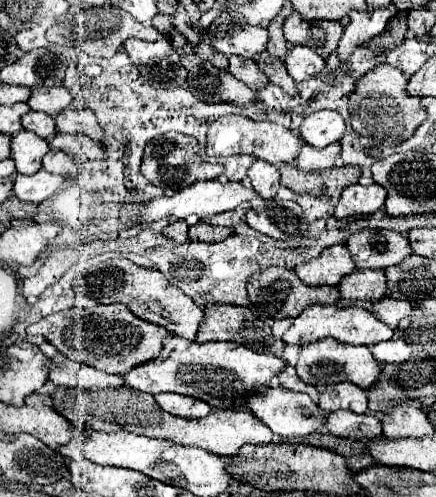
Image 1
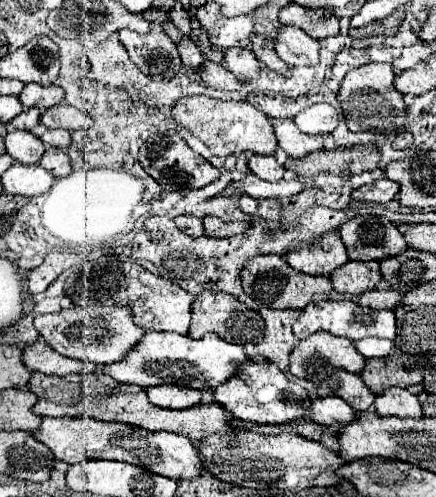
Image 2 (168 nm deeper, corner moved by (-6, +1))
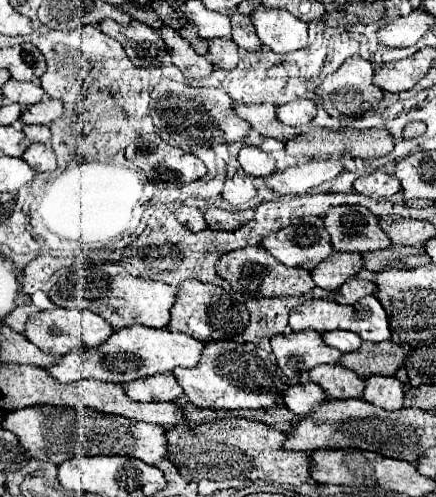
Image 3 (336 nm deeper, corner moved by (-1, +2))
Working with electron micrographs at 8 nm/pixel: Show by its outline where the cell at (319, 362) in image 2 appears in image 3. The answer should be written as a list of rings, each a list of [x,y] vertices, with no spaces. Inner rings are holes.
[[[293,331],[289,335],[275,335],[271,339],[273,353],[281,371],[295,379],[299,373],[309,371],[321,363],[339,363],[341,351],[325,345],[325,339],[319,331]]]

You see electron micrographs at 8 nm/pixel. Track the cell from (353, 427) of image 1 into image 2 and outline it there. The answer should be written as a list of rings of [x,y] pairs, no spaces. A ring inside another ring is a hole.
[[[338,396],[316,398],[310,406],[310,414],[316,424],[328,426],[332,430],[338,430],[342,424],[350,424],[356,418],[354,410]]]

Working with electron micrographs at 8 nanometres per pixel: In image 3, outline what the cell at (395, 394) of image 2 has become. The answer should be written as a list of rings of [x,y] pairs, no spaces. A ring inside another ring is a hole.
[[[371,375],[365,379],[363,399],[389,411],[397,411],[403,407],[403,383],[397,377]]]

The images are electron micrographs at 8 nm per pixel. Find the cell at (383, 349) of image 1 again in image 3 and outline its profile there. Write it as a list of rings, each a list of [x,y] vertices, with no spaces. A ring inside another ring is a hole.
[[[327,331],[327,333],[323,333],[323,339],[327,345],[331,345],[343,353],[357,351],[357,347],[361,347],[361,343],[363,343],[359,335],[353,335],[349,331]]]

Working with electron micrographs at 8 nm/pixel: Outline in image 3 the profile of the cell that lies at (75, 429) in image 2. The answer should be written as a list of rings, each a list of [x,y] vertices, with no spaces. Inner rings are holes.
[[[35,405],[27,409],[17,409],[5,415],[1,427],[19,437],[27,455],[41,461],[51,461],[55,465],[75,455],[125,455],[145,461],[149,465],[157,465],[159,461],[167,459],[169,453],[165,429],[153,423],[125,419],[121,415],[107,415],[87,407]]]

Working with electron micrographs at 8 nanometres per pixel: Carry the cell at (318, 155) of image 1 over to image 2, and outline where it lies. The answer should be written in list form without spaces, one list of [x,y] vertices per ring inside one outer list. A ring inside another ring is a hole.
[[[274,118],[272,126],[274,126],[278,146],[292,158],[302,158],[310,152],[316,152],[316,150],[324,148],[322,136],[318,136],[318,134],[310,136],[310,134],[300,132],[296,128],[296,124],[288,118]]]

